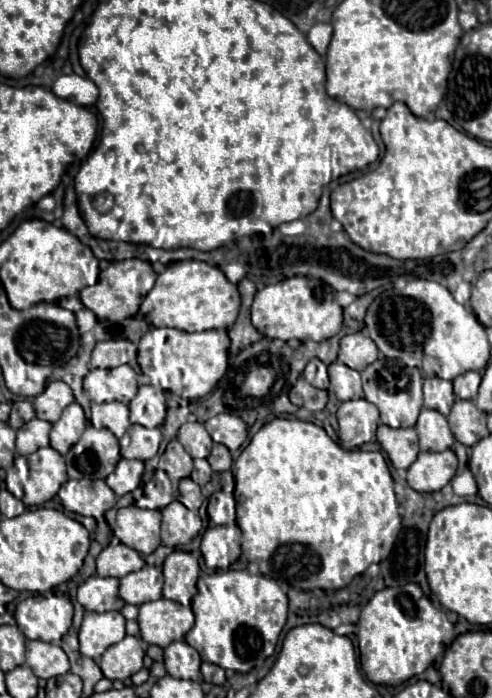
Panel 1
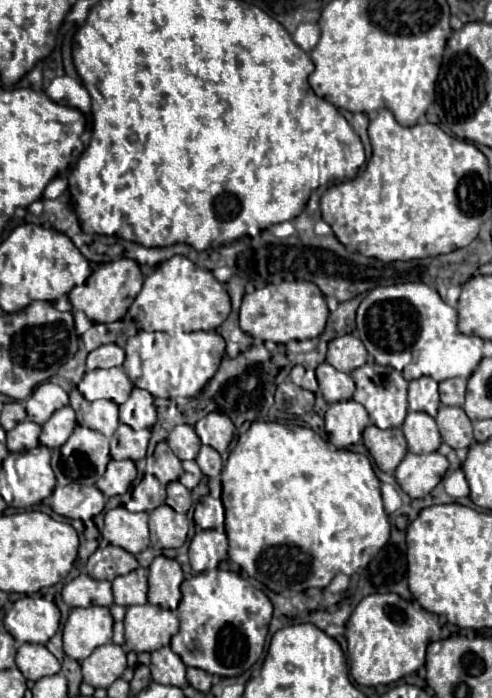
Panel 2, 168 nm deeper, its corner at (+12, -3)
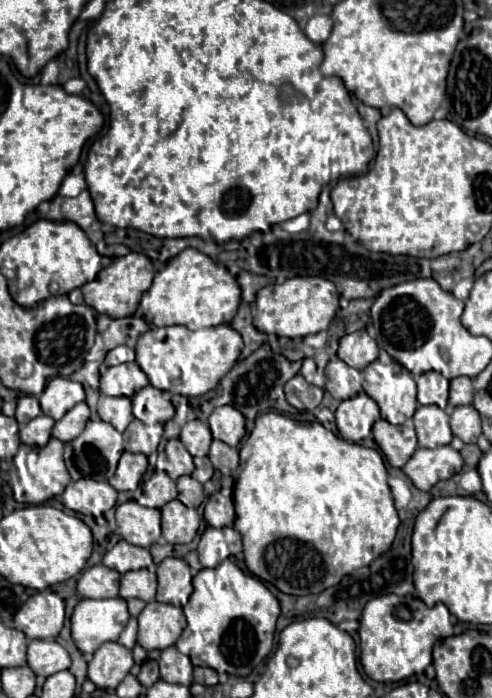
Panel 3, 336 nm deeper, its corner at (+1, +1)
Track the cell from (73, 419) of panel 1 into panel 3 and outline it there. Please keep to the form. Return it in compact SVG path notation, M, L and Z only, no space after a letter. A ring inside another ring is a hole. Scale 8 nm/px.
M81 402L75 408L71 408L61 420L55 422L53 436L59 438L61 442L71 442L83 432L87 420L89 420L89 408L85 402Z

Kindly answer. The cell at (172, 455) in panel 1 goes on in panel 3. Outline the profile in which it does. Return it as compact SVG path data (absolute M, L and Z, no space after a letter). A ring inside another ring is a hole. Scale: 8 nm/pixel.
M179 438L169 440L165 449L158 453L156 468L165 471L175 481L179 476L191 474L195 470L193 456L187 452Z

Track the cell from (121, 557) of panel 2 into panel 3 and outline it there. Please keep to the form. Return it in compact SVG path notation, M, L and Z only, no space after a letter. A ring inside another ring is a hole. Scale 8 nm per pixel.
M119 540L105 556L103 556L103 564L125 574L129 570L141 570L153 564L153 558L149 554L147 548L141 546L133 546L125 540Z

